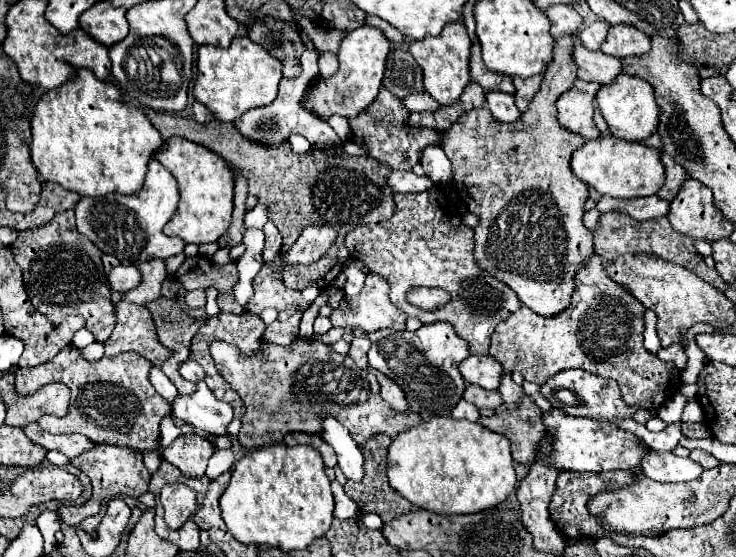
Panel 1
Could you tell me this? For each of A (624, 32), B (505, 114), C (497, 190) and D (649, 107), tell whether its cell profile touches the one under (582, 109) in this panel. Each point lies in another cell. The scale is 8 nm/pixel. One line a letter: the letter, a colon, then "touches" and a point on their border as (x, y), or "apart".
A: apart
B: apart
C: touches (557, 113)
D: touches (595, 96)

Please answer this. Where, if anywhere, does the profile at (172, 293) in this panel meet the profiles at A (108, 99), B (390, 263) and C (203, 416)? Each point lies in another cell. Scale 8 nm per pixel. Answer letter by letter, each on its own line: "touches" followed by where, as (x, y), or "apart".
A: apart
B: apart
C: touches (191, 393)

